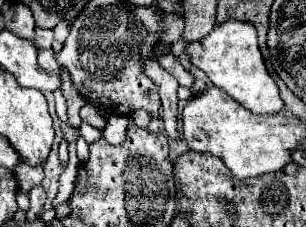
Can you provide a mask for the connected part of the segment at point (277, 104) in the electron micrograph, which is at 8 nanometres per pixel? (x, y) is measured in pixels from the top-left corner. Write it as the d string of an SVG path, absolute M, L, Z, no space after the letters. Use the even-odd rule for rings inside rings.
M227 20L215 26L203 40L189 42L185 46L185 56L189 64L203 70L211 82L235 98L241 106L251 110L253 114L277 114L283 108L283 100L279 96L279 88L271 74L265 68L263 56L257 46L257 32L249 22Z

